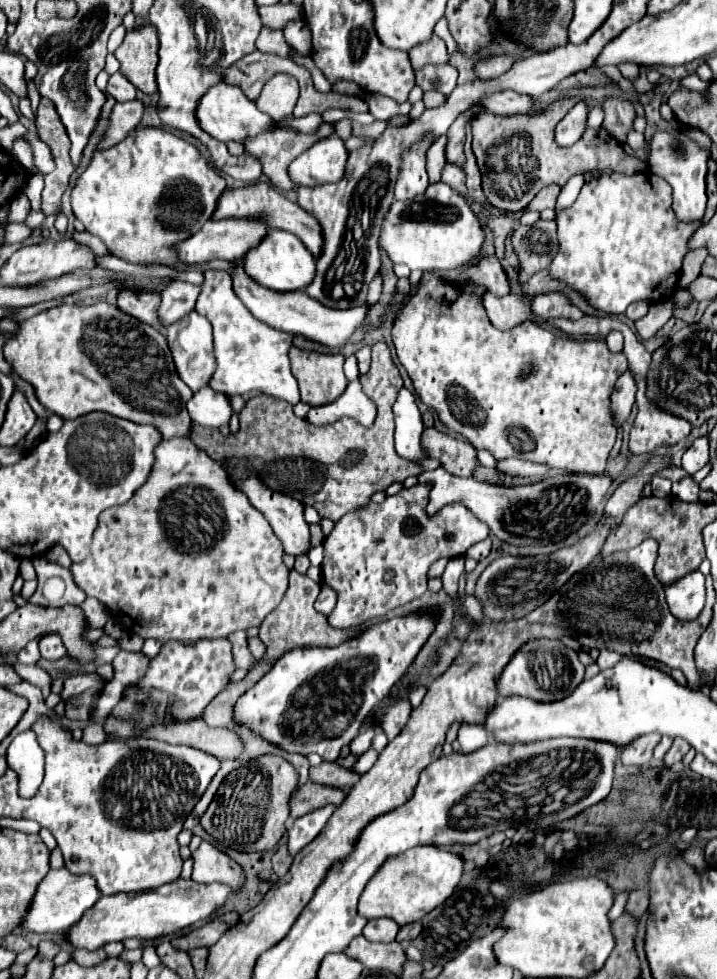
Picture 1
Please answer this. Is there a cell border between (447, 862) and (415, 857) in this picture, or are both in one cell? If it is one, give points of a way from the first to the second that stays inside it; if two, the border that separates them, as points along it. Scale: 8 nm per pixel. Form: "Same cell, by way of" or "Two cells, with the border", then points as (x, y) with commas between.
Same cell, by way of (431, 859)

